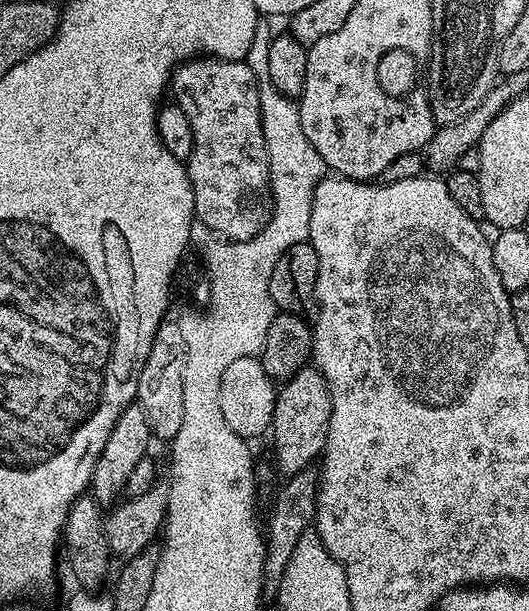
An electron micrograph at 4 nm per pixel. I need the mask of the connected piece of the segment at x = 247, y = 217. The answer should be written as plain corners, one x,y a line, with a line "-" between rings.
228,56
191,58
175,69
169,89
174,90
173,101
192,120
192,156
185,163
194,193
194,212
197,221
207,230
231,242
243,242
256,236
270,219
270,157
260,120
258,99
259,79
247,62
234,62

